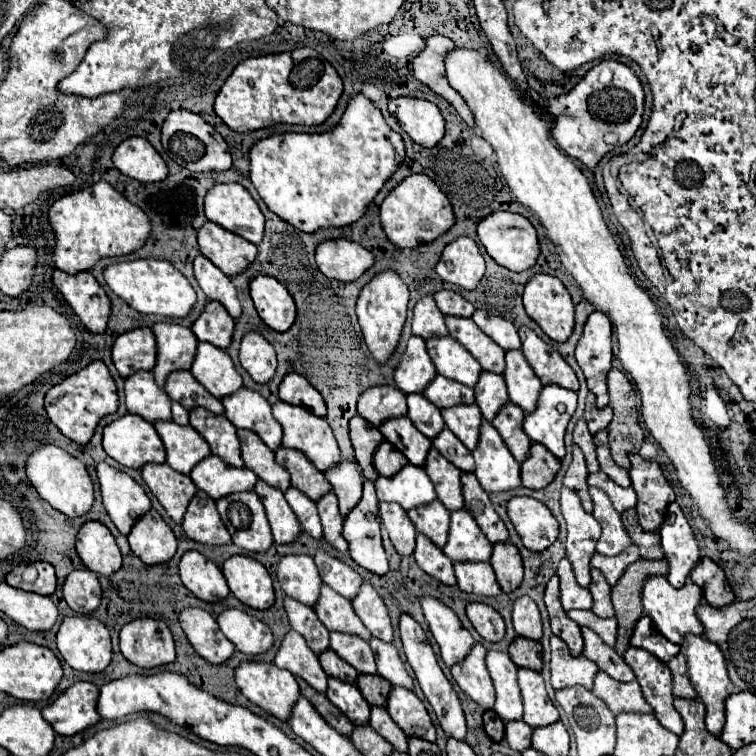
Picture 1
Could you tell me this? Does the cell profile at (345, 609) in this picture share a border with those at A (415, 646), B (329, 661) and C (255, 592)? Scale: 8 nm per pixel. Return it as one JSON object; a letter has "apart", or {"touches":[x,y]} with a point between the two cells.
{"A":"apart","B":"apart","C":"apart"}

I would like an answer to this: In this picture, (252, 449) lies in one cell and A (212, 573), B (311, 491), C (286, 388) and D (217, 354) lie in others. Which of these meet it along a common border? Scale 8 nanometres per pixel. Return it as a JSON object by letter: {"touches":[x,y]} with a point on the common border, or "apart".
{"A":"apart","B":{"touches":[284,469]},"C":"apart","D":"apart"}

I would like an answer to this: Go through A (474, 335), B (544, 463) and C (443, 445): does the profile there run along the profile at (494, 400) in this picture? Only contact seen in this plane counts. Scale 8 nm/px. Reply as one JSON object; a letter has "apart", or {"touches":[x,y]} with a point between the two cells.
{"A":{"touches":[492,372]},"B":"apart","C":"apart"}

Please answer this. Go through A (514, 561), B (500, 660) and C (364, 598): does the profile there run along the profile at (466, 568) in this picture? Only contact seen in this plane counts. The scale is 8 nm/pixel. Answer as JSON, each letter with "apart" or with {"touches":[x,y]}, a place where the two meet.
{"A":{"touches":[495,575]},"B":"apart","C":"apart"}

